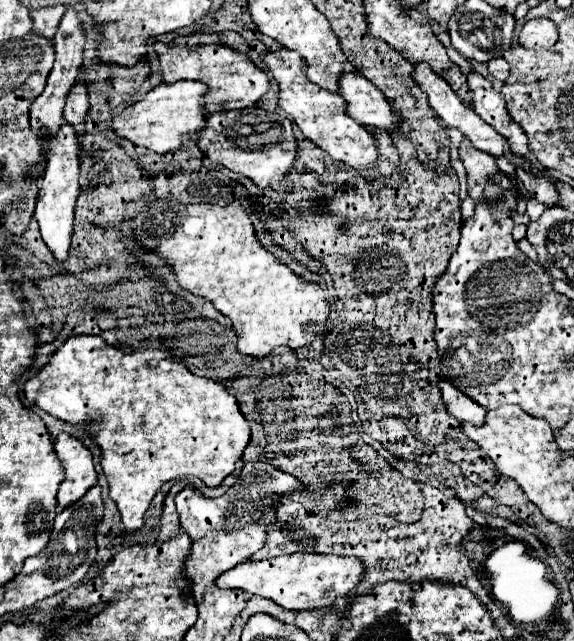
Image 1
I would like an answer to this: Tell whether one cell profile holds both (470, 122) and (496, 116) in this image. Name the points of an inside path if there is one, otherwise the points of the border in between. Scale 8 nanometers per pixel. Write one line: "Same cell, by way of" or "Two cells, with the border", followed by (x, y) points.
Two cells, with the border (472, 107), (487, 124), (495, 128), (501, 136), (507, 138), (508, 145), (510, 146), (509, 154)

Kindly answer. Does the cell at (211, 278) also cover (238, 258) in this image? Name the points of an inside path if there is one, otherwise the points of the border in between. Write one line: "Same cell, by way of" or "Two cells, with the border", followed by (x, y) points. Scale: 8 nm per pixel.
Same cell, by way of (223, 266)

